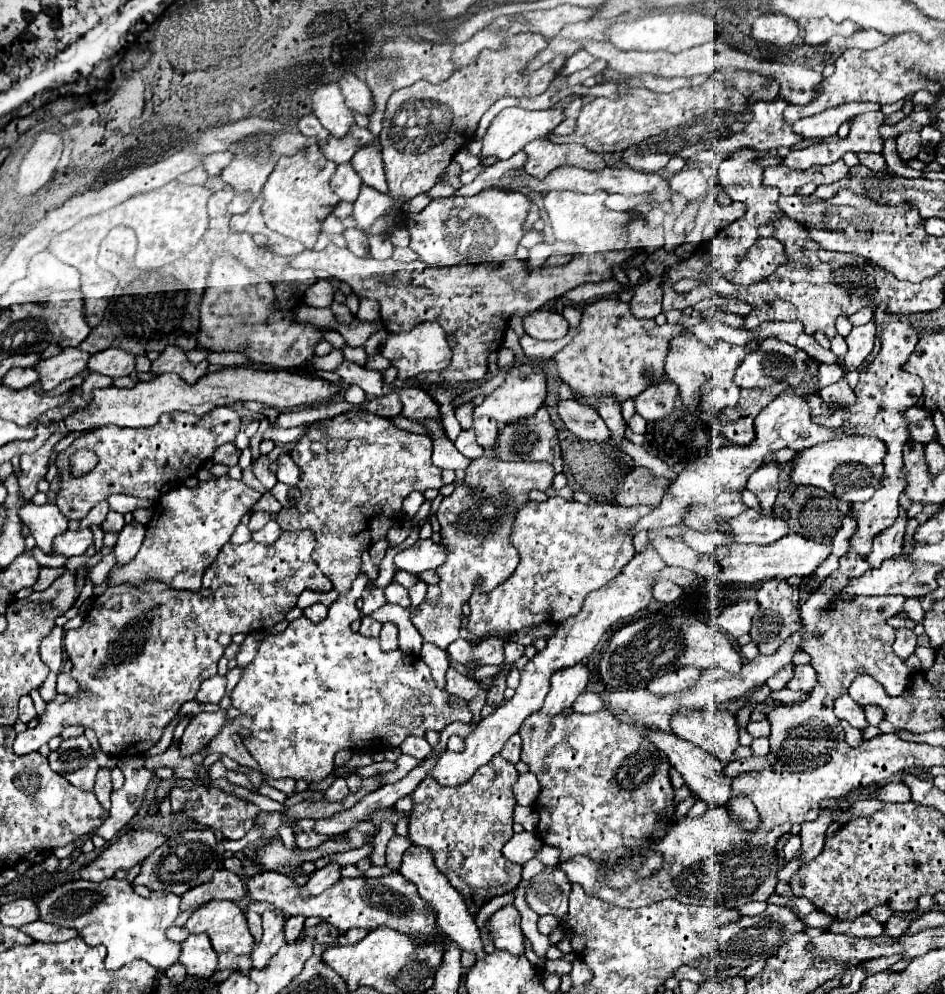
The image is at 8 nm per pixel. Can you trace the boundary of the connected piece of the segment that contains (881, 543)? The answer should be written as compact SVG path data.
M900 508L898 520L874 538L874 546L868 556L868 562L872 564L872 568L878 568L878 564L882 564L882 560L888 560L890 556L898 556L898 552L902 552L906 524L908 524L908 512L904 508Z

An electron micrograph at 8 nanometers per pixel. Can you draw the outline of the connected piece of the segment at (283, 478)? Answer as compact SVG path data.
M280 454L278 460L276 460L276 464L278 464L278 468L276 468L276 478L278 478L278 482L296 486L298 480L300 480L300 470L298 470L298 466L292 462L290 454Z

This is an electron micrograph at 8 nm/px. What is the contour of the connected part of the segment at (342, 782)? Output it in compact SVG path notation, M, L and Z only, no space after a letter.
M338 777L332 783L332 785L325 791L324 801L341 801L344 797L349 794L347 791L346 778Z

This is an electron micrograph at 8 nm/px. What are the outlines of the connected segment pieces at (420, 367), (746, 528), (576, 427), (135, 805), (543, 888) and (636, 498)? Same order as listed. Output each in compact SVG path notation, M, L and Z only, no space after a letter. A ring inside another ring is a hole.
M422 322L402 334L390 332L380 354L384 358L388 358L390 364L398 370L398 380L408 380L422 372L432 372L432 370L438 372L438 370L448 368L448 364L452 362L452 350L450 350L448 342L444 340L444 332L438 322Z
M748 508L744 514L728 522L728 530L738 542L752 544L772 544L788 534L788 526L782 518L774 514L760 514Z
M564 400L558 404L560 418L564 420L566 428L584 440L596 440L596 442L610 442L610 430L604 424L604 420L598 416L596 410L578 404L576 400Z
M132 756L130 760L118 760L116 764L124 776L126 782L120 790L112 792L112 808L110 808L110 818L96 830L98 836L104 840L112 840L118 836L118 832L136 816L136 812L142 806L146 786L152 778L152 772L144 768L144 758L142 756Z
M546 866L538 876L528 882L526 900L536 914L552 914L560 918L560 924L568 922L568 894L570 884L564 872Z
M634 468L630 476L626 476L616 496L616 502L620 506L638 506L638 504L658 506L668 486L670 486L668 478L654 476L648 468Z

